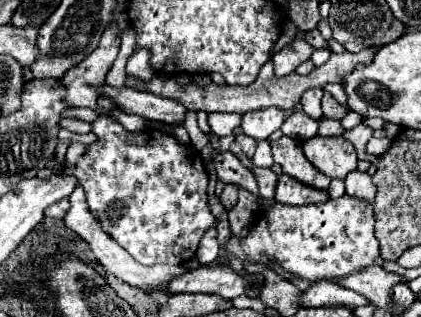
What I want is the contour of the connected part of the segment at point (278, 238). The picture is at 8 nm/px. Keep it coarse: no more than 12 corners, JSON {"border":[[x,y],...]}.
{"border":[[347,193],[259,211],[219,247],[303,281],[381,255],[373,205]]}

